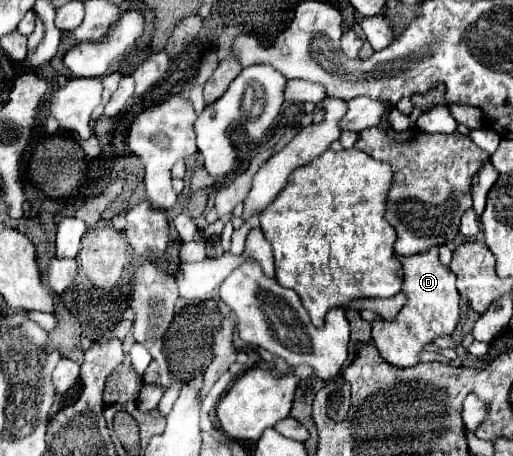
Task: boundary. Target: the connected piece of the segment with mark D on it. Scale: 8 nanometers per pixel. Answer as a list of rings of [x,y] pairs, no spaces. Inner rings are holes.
[[[430,247],[424,253],[398,257],[404,267],[404,291],[408,303],[402,307],[394,321],[374,321],[372,339],[382,359],[394,367],[412,367],[418,363],[418,355],[436,337],[452,335],[460,321],[460,293],[456,289],[456,275],[444,267],[438,259],[438,247]]]

